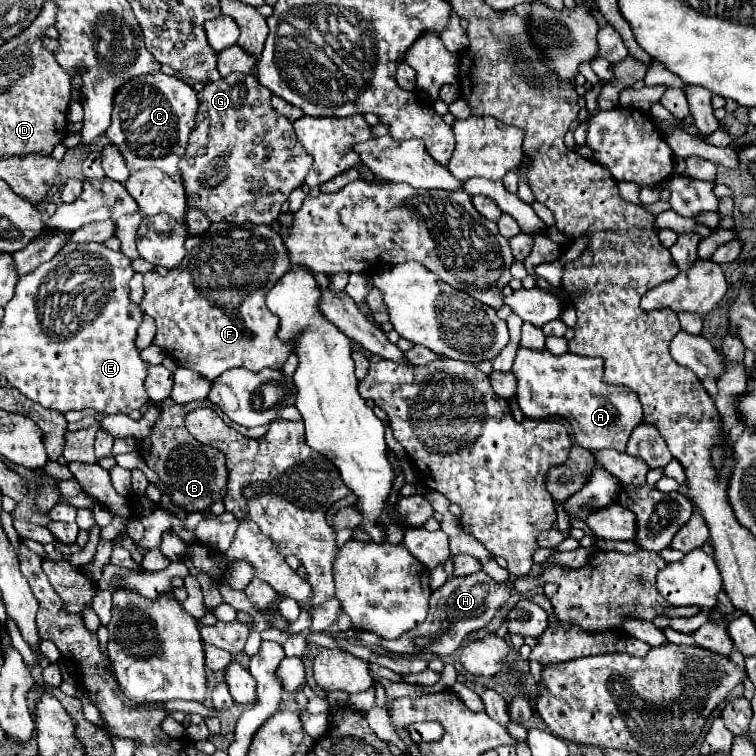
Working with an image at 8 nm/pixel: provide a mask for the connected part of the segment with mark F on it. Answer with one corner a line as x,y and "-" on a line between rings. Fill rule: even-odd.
227,221
211,223
205,233
189,235
185,241
185,249
187,253
181,265
169,269
165,277
157,275
157,271
149,271
143,275
145,297
141,301
141,307
147,311
147,315
155,319
157,335
153,343
161,347
169,357
173,357
177,365
201,373
209,381
215,381
223,371
231,367
247,367
251,371
261,371
263,367
281,369
287,357
293,353
293,343
283,343
277,337
279,317
267,311
265,297
267,291
271,291
271,287
283,275
287,275
293,265
275,227
253,223
243,223
243,227
235,227

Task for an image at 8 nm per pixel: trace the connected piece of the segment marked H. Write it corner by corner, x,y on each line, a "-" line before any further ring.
477,571
465,577
451,577
447,583
437,589
429,599
429,617
415,629
407,631
395,641
383,641
381,645
399,655
415,655
415,653
435,653
435,655
451,655
459,649
465,637
473,631
479,631
489,625
497,609
509,599
509,585
493,581
485,571

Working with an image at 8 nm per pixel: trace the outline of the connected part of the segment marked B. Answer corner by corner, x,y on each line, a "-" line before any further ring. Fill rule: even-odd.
165,399
155,403
159,409
159,419
149,437
139,441
139,455
145,459
151,471
159,475
159,479
171,489
171,505
185,509
187,513
193,511
207,511
215,501
223,501
225,487
227,487
227,463
221,451
199,443
191,433
185,429
183,419
189,411
197,407
207,407
207,401
195,401
189,405
179,405
173,399

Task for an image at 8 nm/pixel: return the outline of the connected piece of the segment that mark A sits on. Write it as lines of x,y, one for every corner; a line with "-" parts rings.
521,347
513,363
513,375
517,377
517,403
521,411
535,419
549,415
567,417
573,425
575,441
589,451
625,451
631,431
643,421
641,403
633,391
603,383
603,359
599,357
553,355
547,349
533,351

